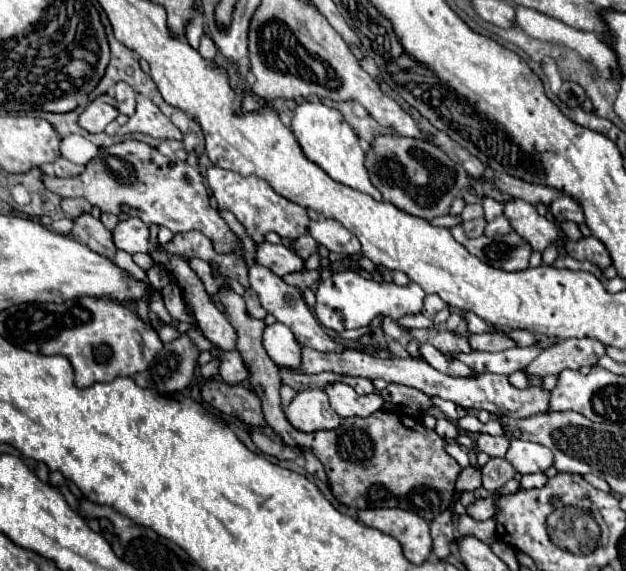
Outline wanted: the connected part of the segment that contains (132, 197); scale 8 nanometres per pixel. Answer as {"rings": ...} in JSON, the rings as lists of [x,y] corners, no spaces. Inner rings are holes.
{"rings":[[[127,139],[127,141],[107,147],[101,155],[97,155],[95,159],[91,159],[87,163],[87,167],[81,175],[55,177],[55,175],[43,173],[41,181],[49,191],[53,191],[61,197],[83,197],[91,205],[99,207],[105,213],[113,213],[113,215],[127,213],[129,217],[137,217],[147,225],[151,225],[151,223],[165,225],[173,233],[197,229],[197,231],[209,235],[215,241],[217,251],[221,251],[221,253],[231,251],[231,247],[237,241],[237,235],[225,225],[225,221],[219,217],[219,213],[215,209],[211,209],[209,195],[207,195],[203,177],[197,171],[197,167],[183,163],[177,157],[165,157],[155,147],[151,147],[143,141]],[[107,155],[117,155],[123,161],[131,163],[133,177],[129,181],[115,179],[115,175],[105,169]]]}

